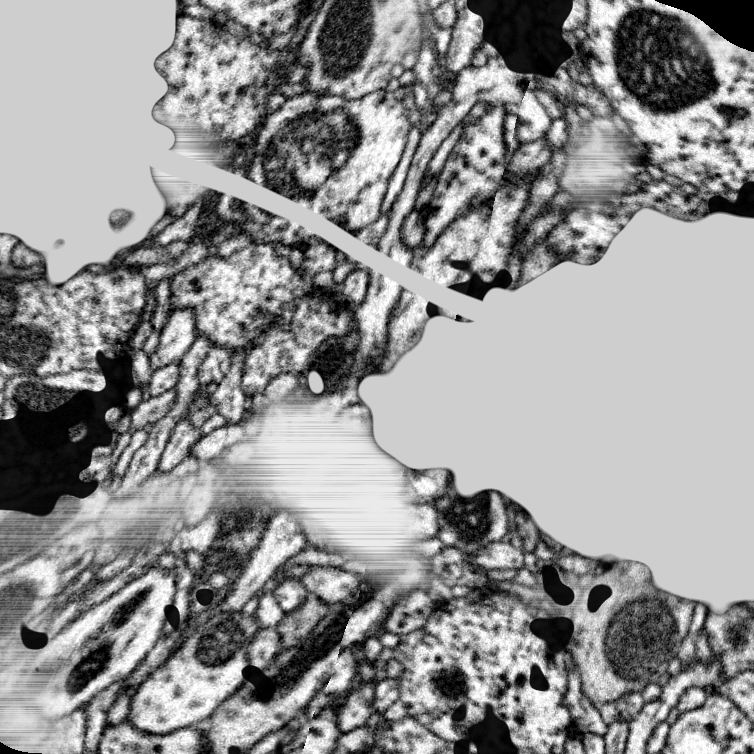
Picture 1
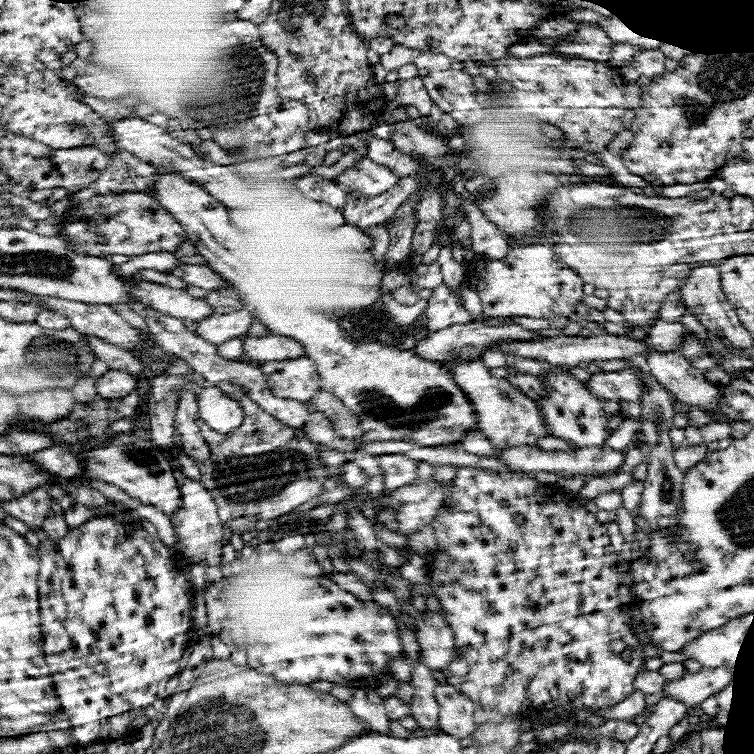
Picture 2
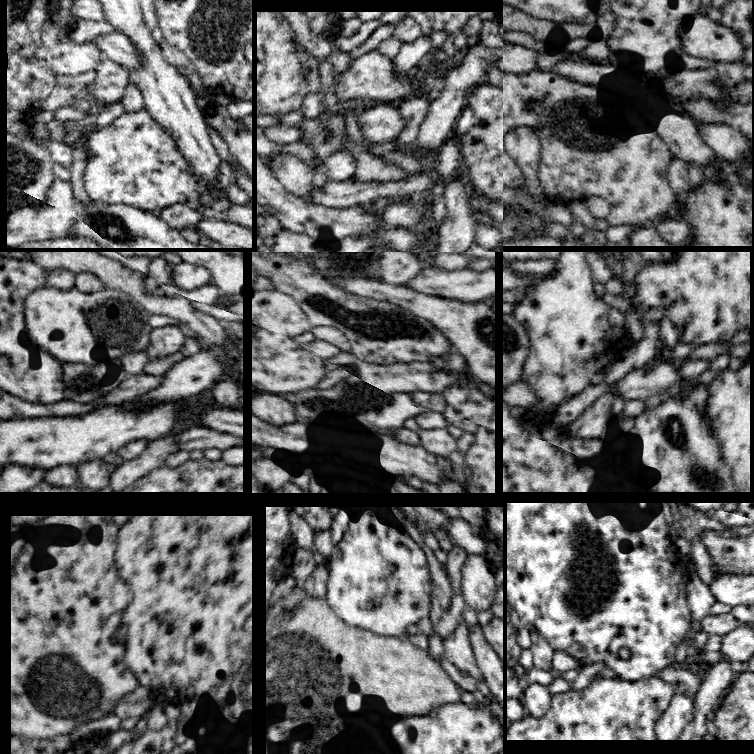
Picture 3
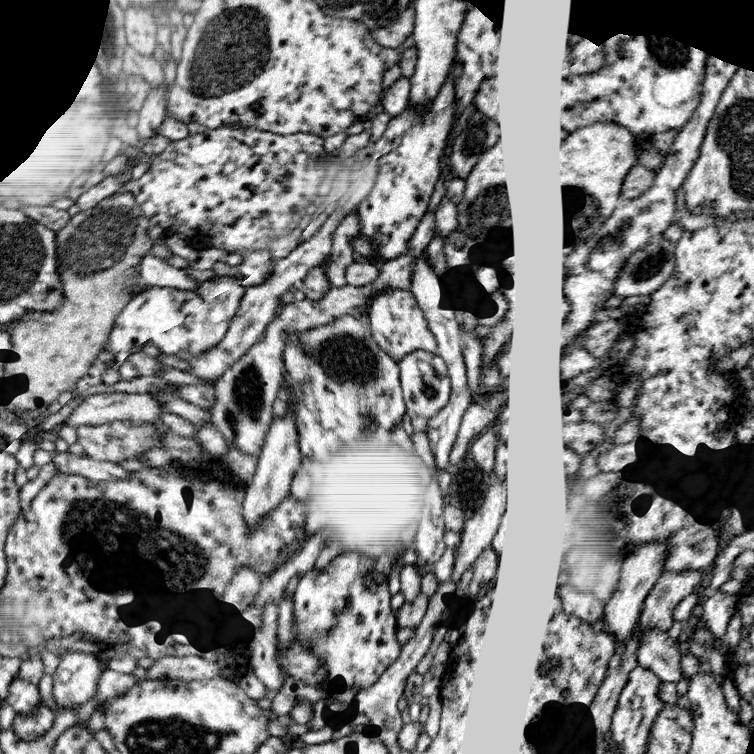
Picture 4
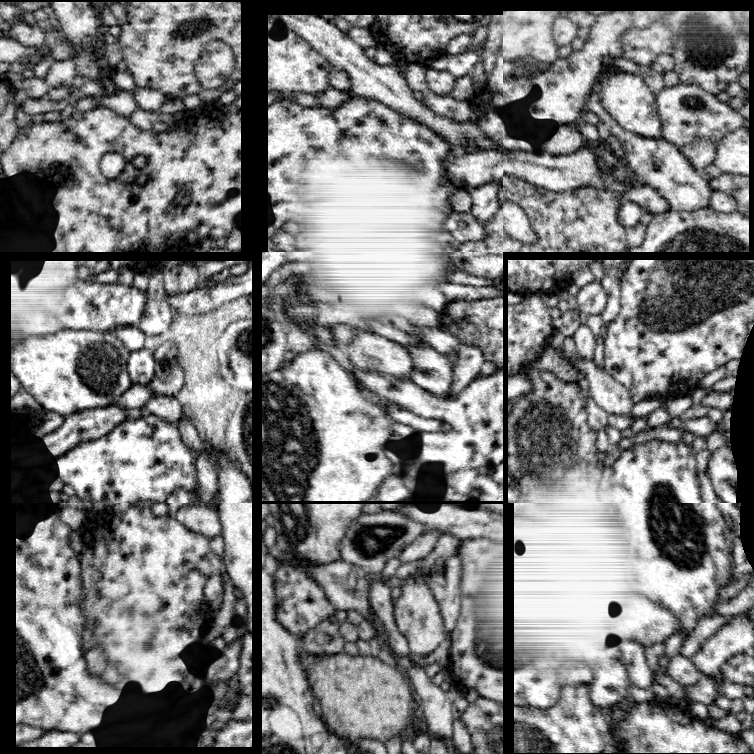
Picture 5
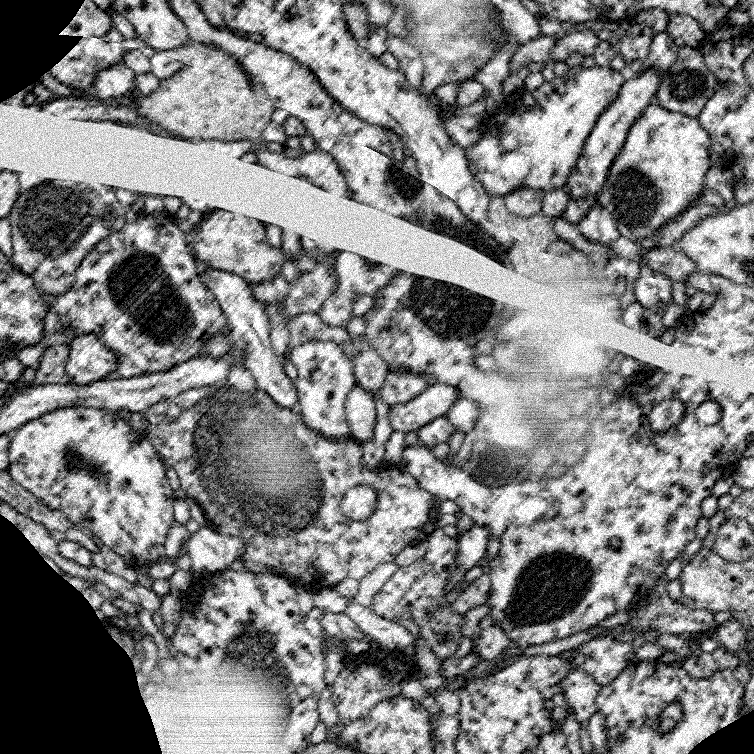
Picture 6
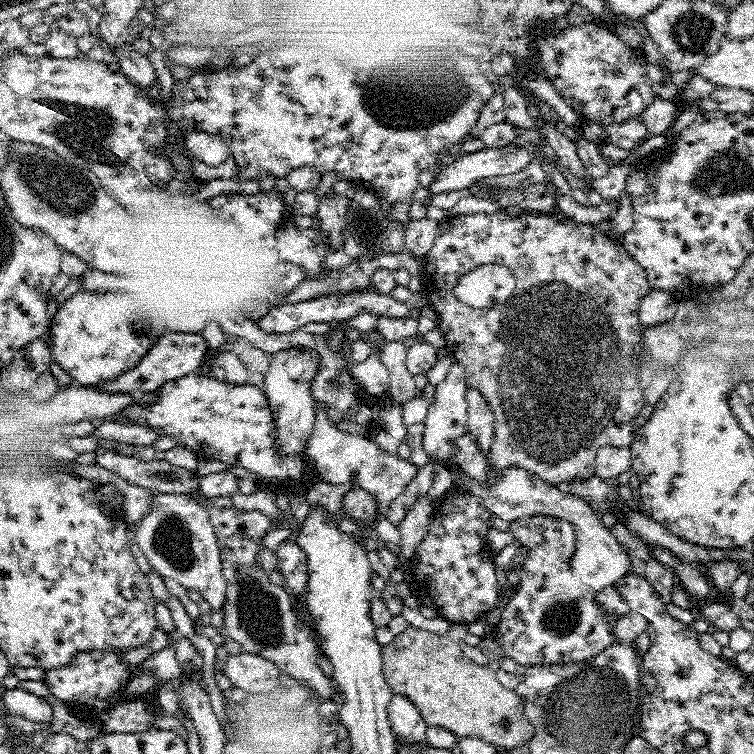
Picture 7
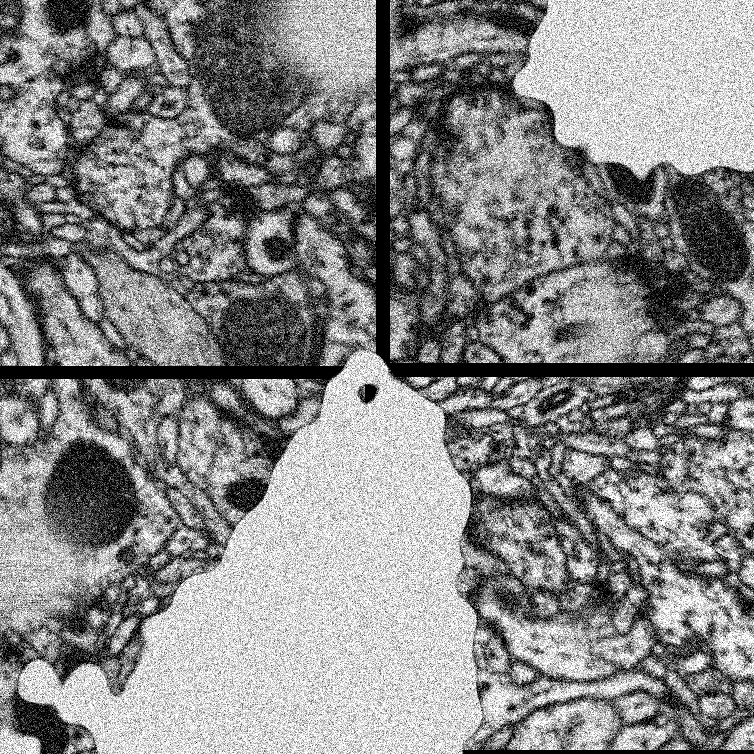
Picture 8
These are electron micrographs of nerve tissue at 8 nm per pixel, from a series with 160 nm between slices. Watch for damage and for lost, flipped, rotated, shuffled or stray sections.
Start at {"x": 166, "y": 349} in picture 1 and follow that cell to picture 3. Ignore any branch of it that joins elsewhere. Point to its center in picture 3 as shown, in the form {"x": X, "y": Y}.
{"x": 383, "y": 122}

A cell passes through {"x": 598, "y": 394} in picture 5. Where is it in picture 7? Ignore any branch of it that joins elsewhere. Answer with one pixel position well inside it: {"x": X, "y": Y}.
{"x": 666, "y": 346}

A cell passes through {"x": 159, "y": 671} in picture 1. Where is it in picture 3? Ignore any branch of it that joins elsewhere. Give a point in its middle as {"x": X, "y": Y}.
{"x": 74, "y": 327}

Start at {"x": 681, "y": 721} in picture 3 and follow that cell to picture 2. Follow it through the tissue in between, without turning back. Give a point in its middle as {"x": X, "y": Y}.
{"x": 668, "y": 712}

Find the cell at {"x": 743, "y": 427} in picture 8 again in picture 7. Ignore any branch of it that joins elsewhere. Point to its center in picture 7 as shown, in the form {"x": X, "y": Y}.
{"x": 511, "y": 7}

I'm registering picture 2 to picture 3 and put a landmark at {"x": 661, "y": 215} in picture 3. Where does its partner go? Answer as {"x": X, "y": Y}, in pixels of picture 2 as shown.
{"x": 650, "y": 313}

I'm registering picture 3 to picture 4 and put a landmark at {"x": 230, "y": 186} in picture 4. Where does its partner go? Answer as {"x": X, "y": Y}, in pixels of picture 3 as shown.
{"x": 215, "y": 586}

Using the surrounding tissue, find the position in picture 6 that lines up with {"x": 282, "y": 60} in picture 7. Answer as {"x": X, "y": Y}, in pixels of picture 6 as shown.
{"x": 669, "y": 531}

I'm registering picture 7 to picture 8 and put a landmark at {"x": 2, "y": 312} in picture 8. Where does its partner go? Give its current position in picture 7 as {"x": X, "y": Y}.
{"x": 319, "y": 717}

